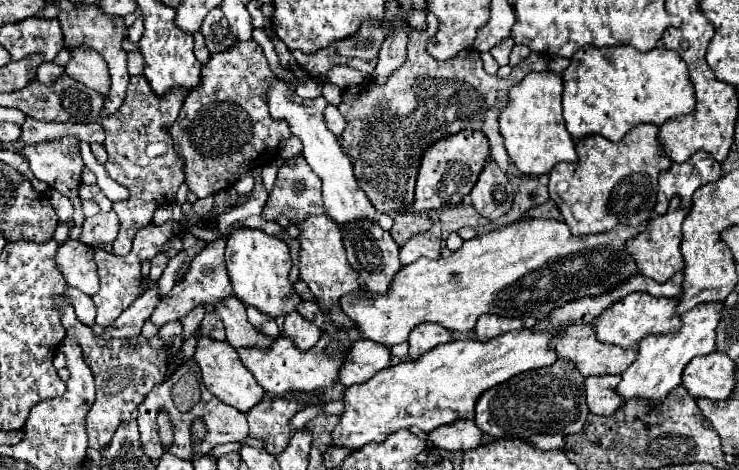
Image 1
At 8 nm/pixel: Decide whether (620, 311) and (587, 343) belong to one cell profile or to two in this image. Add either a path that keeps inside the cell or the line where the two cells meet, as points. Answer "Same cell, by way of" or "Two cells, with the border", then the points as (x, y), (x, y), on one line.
Two cells, with the border (595, 328), (597, 338), (601, 342), (611, 343), (612, 345), (617, 345), (623, 348), (633, 347), (636, 343), (639, 343)

